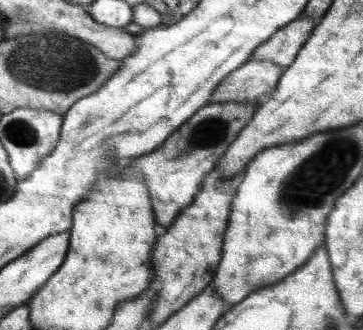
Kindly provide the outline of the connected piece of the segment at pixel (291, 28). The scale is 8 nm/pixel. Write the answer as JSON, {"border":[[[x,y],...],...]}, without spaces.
{"border":[[[299,16],[284,28],[280,28],[275,35],[260,44],[250,56],[251,60],[272,60],[284,68],[288,67],[297,56],[300,48],[310,37],[315,22],[309,17]]]}

